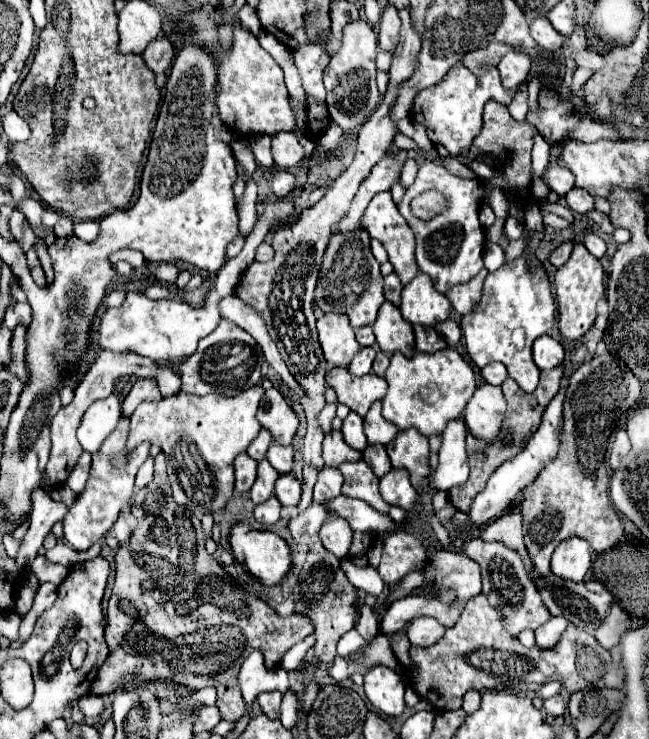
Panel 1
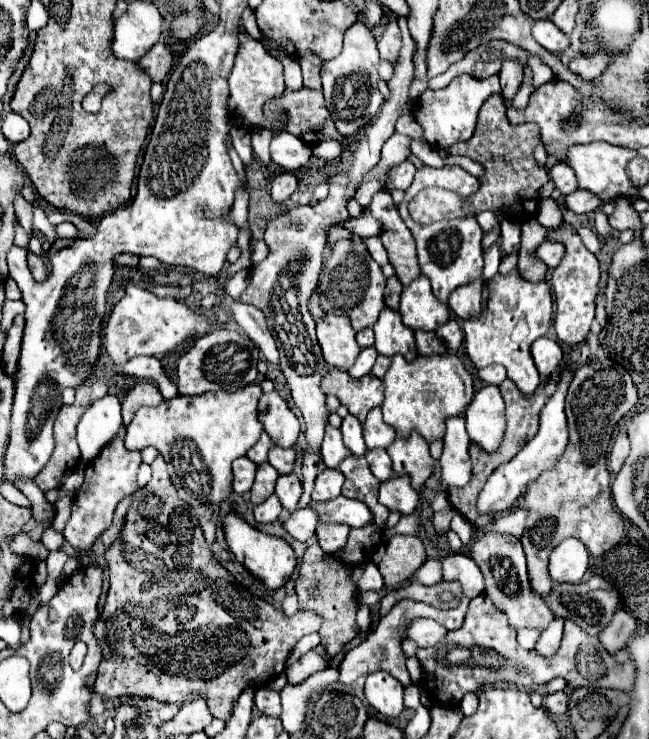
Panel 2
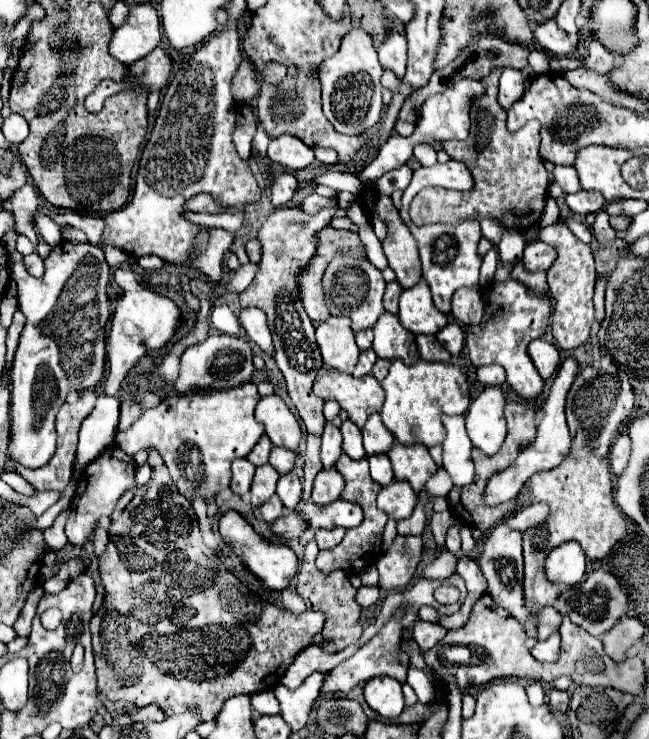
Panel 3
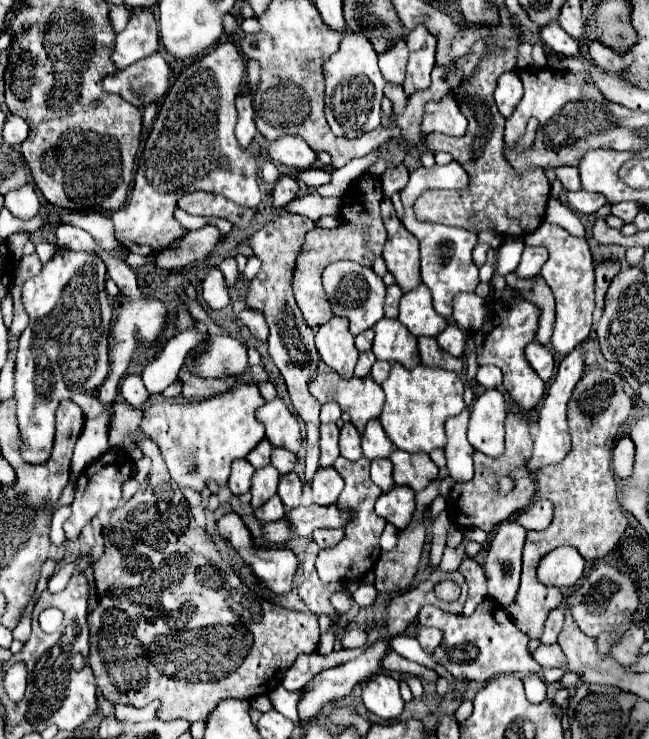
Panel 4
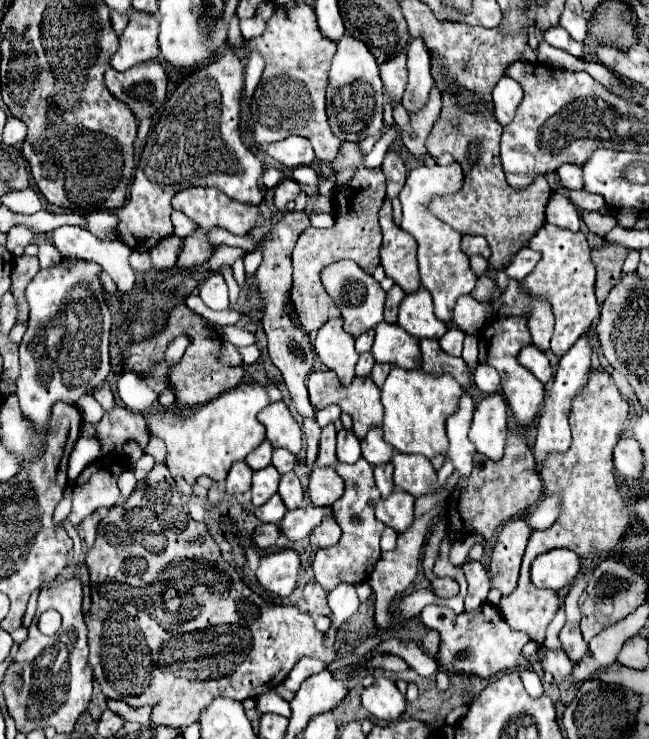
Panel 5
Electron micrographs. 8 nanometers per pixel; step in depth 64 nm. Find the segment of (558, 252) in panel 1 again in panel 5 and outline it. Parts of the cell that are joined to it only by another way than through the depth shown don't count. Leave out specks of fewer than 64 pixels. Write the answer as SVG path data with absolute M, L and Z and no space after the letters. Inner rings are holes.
M522 248L518 254L516 254L516 258L514 258L514 262L508 266L508 276L510 278L514 278L514 280L524 280L534 268L536 268L536 264L540 262L540 258L542 258L542 254L540 252L536 252L536 250L532 250L532 248Z

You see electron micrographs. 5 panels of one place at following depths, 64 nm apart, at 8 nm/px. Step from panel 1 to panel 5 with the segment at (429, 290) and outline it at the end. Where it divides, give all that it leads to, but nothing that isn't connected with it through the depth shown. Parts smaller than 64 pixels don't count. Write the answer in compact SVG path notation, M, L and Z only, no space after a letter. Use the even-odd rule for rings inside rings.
M420 288L414 294L404 296L398 312L398 324L416 338L440 338L448 326L436 318L432 296L428 290Z

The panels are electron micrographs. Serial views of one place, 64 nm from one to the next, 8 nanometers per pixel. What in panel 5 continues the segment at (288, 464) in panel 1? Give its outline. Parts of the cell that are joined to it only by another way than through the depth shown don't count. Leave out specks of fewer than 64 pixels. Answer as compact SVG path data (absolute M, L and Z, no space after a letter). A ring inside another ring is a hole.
M278 448L274 450L274 456L272 456L272 466L280 472L280 474L286 474L290 472L294 466L296 466L296 456L284 448Z

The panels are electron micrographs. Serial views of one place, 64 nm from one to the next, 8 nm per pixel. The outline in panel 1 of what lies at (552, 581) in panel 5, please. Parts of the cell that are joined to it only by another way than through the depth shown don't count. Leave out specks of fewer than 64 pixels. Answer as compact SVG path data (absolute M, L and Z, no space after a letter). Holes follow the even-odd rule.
M566 538L552 554L552 572L560 578L580 582L590 568L590 544L584 538Z

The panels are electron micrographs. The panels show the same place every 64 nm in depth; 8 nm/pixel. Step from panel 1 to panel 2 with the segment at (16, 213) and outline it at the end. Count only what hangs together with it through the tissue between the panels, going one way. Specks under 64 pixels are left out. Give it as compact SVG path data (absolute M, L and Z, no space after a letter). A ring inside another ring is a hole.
M17 218L15 219L15 222L14 222L14 228L15 228L14 244L16 246L19 246L21 248L25 248L28 250L29 236L22 228L22 226L19 224Z

